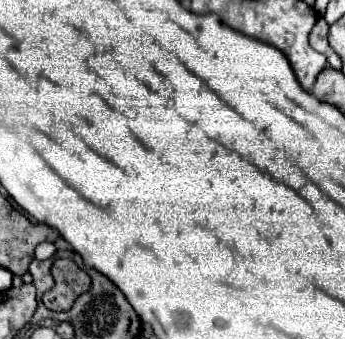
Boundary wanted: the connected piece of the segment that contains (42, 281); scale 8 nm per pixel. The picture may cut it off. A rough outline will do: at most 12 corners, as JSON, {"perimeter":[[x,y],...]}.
{"perimeter":[[35,261],[29,265],[37,295],[43,295],[53,287],[51,265],[47,261]]}

